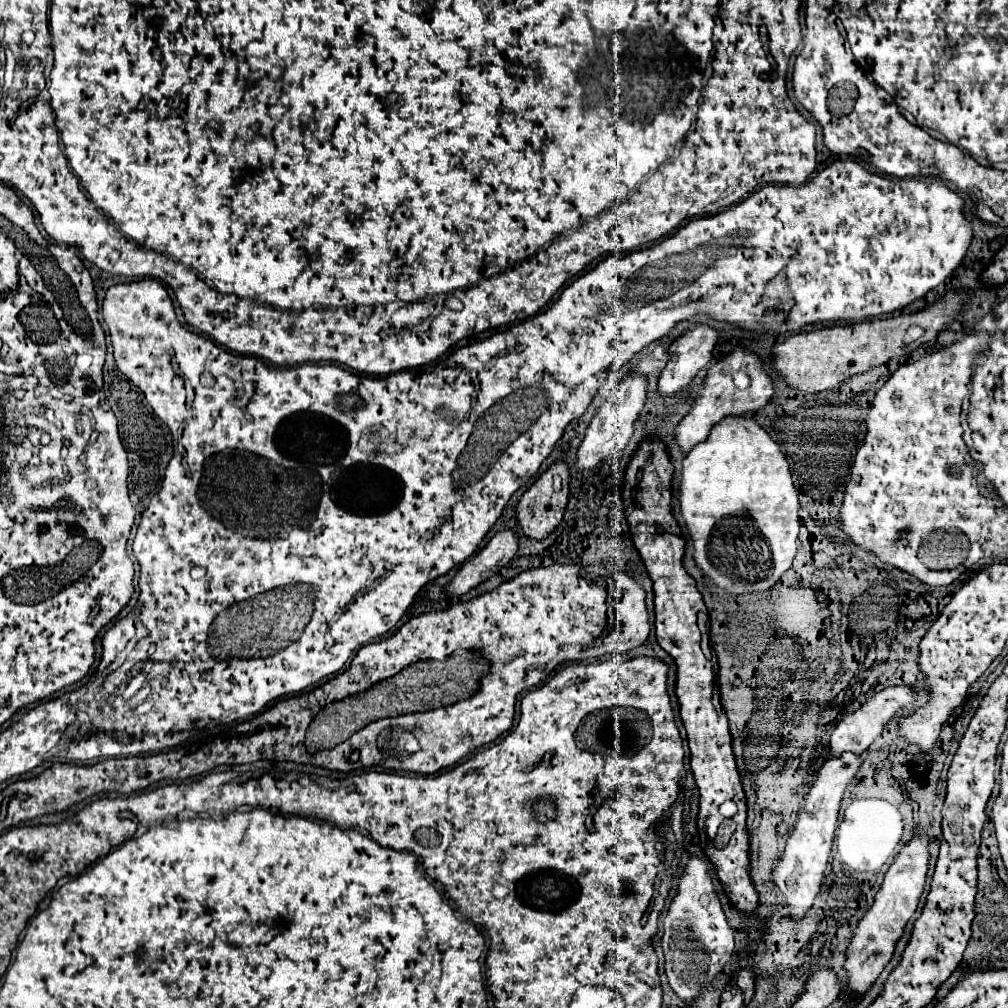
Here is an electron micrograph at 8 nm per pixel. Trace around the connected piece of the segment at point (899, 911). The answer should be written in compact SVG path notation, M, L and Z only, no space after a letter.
M917 835L911 843L903 847L903 851L897 855L895 863L889 867L885 881L881 889L875 895L875 901L871 909L865 913L865 917L859 921L855 935L845 951L845 971L847 971L847 983L849 983L849 995L851 997L863 997L869 987L875 983L879 973L885 969L885 965L891 961L895 943L903 935L903 929L907 921L913 917L919 897L925 887L925 875L929 867L929 849L927 849L927 837Z

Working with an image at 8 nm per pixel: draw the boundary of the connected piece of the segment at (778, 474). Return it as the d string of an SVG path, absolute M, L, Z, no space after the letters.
M725 417L721 419L713 429L711 435L699 443L691 453L685 455L683 459L683 469L681 469L681 483L679 483L679 507L681 507L681 515L685 519L685 525L689 529L695 553L695 565L703 571L705 577L709 577L717 587L721 587L727 595L749 595L749 593L763 593L767 589L771 589L781 577L783 573L791 567L791 561L797 553L797 535L799 535L799 497L797 497L797 489L791 481L791 471L789 471L789 463L785 459L785 455L781 453L781 447L749 417Z

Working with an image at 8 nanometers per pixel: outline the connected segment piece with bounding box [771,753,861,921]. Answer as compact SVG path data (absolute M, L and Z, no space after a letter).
M841 753L837 759L829 759L823 763L823 767L817 775L817 781L809 789L803 809L799 811L797 825L795 825L791 837L787 839L787 845L785 845L779 861L775 863L771 881L783 893L785 903L789 905L789 919L793 919L793 921L801 921L807 915L807 911L813 905L815 895L821 889L823 871L829 861L833 833L835 833L837 819L839 819L839 803L841 803L845 787L855 777L859 765L861 765L861 759L853 753Z

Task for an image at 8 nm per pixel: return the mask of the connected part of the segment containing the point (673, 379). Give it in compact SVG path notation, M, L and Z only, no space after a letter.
M697 325L681 339L675 339L669 347L669 361L661 371L657 393L661 397L671 397L687 387L693 377L709 365L715 343L717 331L707 325Z

